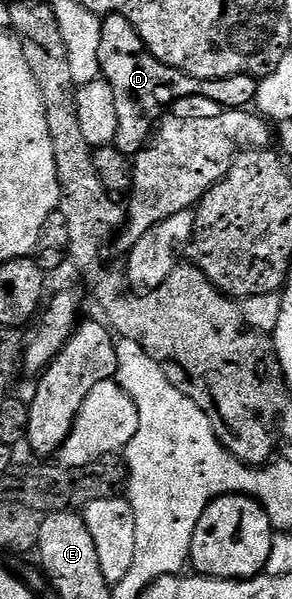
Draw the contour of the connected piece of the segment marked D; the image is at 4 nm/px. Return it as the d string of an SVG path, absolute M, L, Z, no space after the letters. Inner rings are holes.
M108 16L102 20L100 62L101 75L110 83L116 94L118 129L113 147L122 151L127 158L133 158L147 147L155 131L156 121L163 115L162 95L170 88L166 79L172 76L171 69L161 64L144 46L144 42L130 27L128 18L123 16Z

